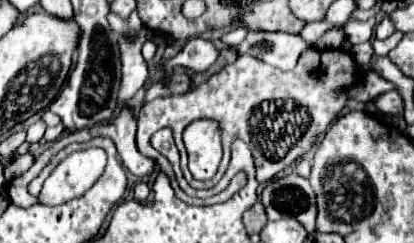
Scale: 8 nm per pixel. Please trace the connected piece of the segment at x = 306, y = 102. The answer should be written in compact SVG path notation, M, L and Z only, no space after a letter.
M310 48L302 54L298 66L290 72L282 72L262 60L254 60L254 56L244 54L186 94L164 96L146 102L138 114L136 146L144 156L158 162L158 158L150 156L150 136L160 128L172 128L172 132L176 134L182 164L186 164L186 148L182 140L184 128L196 118L212 118L218 122L222 132L224 158L216 176L208 180L208 186L214 186L228 168L230 142L234 136L250 144L252 156L256 160L256 180L266 182L274 174L284 170L290 162L308 152L312 144L316 144L318 136L348 104L346 86L352 86L356 80L356 64L352 56L342 50Z

